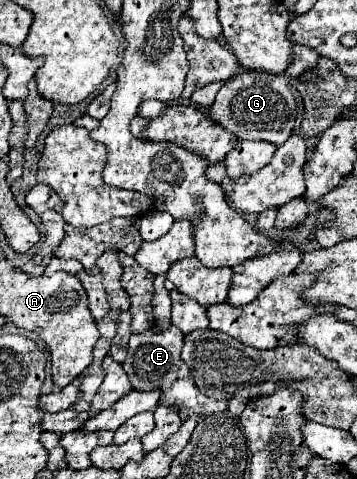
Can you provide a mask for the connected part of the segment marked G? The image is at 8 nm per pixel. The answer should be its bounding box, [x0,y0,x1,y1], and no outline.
[209,71,297,145]

